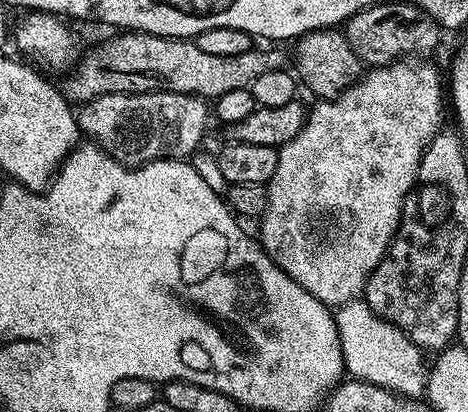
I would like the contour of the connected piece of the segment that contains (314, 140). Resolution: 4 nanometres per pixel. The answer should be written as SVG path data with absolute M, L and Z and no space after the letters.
M396 61L388 63L386 67L372 66L358 83L348 87L338 99L316 102L316 107L312 106L308 110L307 120L301 133L297 133L297 137L293 137L293 141L289 141L284 147L278 148L277 170L273 172L273 177L265 185L267 188L267 208L258 224L258 226L260 225L258 238L269 258L285 274L293 277L293 281L297 281L297 285L301 285L309 293L313 293L313 297L317 297L332 309L338 309L351 299L360 298L364 294L367 278L383 260L383 254L387 252L392 237L399 229L399 220L403 218L403 203L410 191L415 188L415 180L419 177L421 157L425 153L427 144L444 126L445 79L444 76L443 79L439 76L439 71L433 64L427 62L431 61Z

